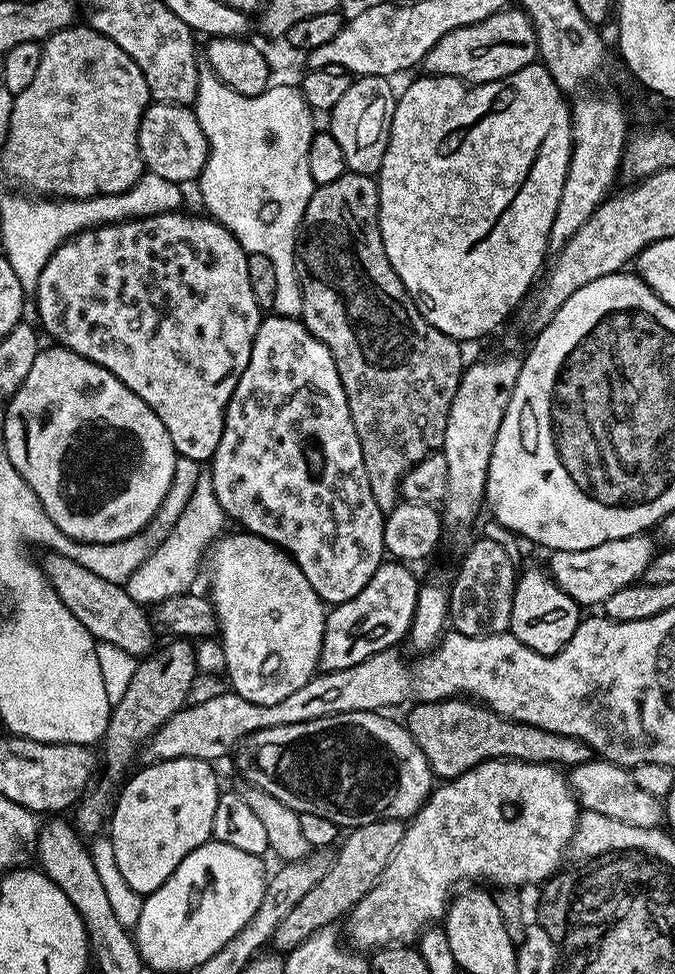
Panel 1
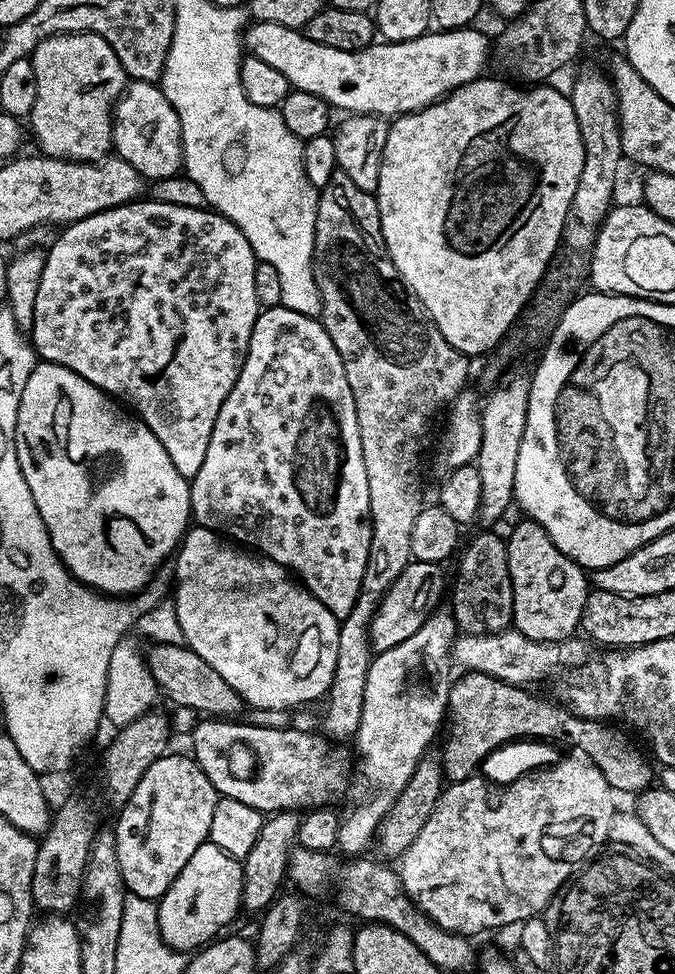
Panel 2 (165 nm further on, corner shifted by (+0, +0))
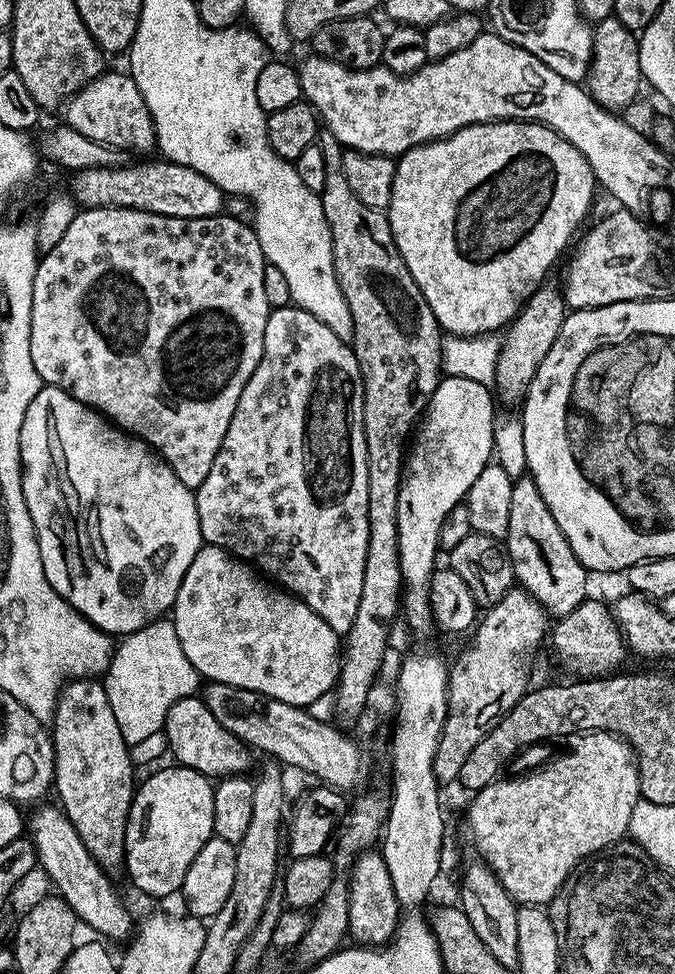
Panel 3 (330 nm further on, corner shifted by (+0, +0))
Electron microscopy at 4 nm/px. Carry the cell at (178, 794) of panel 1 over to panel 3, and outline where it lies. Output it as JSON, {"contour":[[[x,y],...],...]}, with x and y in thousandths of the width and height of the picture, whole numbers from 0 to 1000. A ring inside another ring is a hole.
{"contour":[[[271,786],[237,789],[227,797],[206,802],[196,818],[190,847],[187,848],[187,864],[184,866],[182,890],[190,891],[190,899],[196,908],[207,916],[219,920],[255,920],[273,911],[276,893],[281,893],[281,885],[293,881],[293,873],[316,861],[317,855],[317,805],[293,791]]]}

